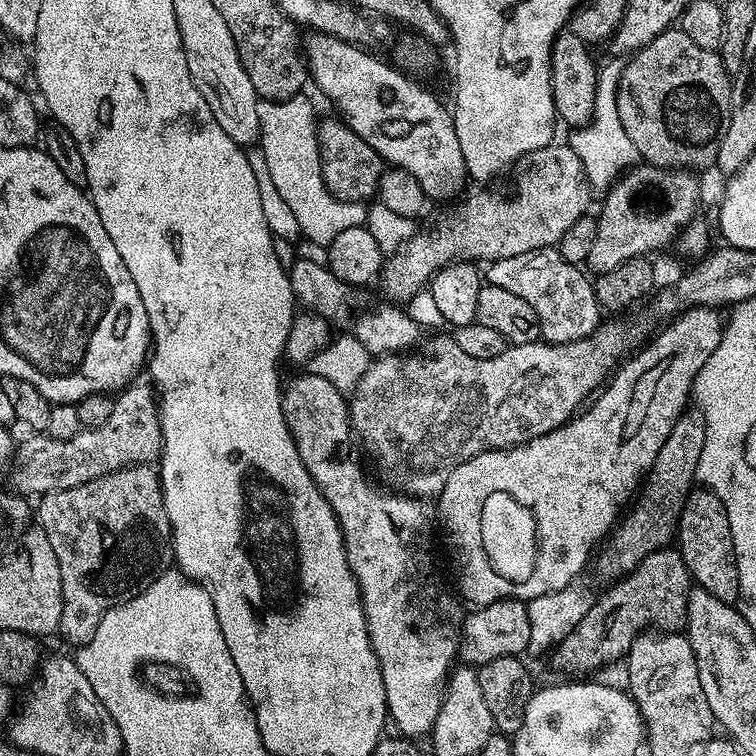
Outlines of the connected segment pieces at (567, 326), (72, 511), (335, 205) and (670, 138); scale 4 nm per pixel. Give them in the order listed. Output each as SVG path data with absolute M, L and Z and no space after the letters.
M556 246L536 248L526 254L514 254L514 258L493 260L487 265L488 272L486 268L487 283L502 286L502 290L510 290L510 294L518 294L518 298L530 302L540 326L540 336L550 344L589 339L602 323L602 309L596 301L593 281L587 280L585 269L575 268L560 250Z
M151 463L134 464L131 468L94 478L94 482L82 482L82 486L70 490L49 492L39 504L38 527L46 530L46 538L50 538L50 546L54 546L62 570L64 605L58 632L75 646L82 646L94 638L98 622L102 622L110 609L142 594L163 572L169 571L173 563L172 527L160 489L160 474Z
M301 94L289 100L260 101L258 148L266 158L274 190L278 190L278 198L283 198L286 206L290 206L290 214L294 214L298 222L301 237L327 246L342 230L363 225L368 219L368 208L356 200L339 200L326 186L316 137L318 116L312 113L312 104L306 97Z
M673 26L658 34L647 46L627 57L618 86L618 116L634 142L637 157L655 168L712 168L716 151L730 126L732 113L733 77L724 68L719 51L702 50L686 38L679 27Z

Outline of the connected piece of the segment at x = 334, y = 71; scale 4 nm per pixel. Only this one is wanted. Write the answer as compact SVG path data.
M312 32L303 41L302 55L311 83L336 103L341 117L374 149L381 160L414 174L425 197L452 196L468 176L458 146L451 111L432 92L415 84L399 67L379 60L367 48L342 42L321 32Z

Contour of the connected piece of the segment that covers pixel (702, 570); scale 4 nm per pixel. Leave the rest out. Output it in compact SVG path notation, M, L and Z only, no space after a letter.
M702 486L691 489L681 503L674 534L678 536L678 551L693 581L720 601L735 603L740 595L740 575L733 554L729 519L721 499Z

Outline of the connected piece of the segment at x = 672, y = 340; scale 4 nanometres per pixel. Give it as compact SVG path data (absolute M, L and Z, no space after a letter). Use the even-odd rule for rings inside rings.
M687 308L679 316L669 319L665 323L668 325L657 336L655 333L639 351L629 355L623 361L622 366L615 369L614 375L603 385L599 395L583 411L573 416L568 423L560 428L550 430L550 434L542 434L538 438L527 440L524 444L515 444L512 448L495 448L489 452L478 454L474 458L462 461L452 471L450 478L446 478L446 486L442 486L438 497L438 503L440 503L440 508L438 504L438 520L439 523L440 520L444 523L446 531L452 532L452 544L456 547L457 558L460 559L461 593L459 592L459 595L465 601L468 599L469 605L479 606L495 600L507 600L509 598L527 602L538 598L542 594L550 594L569 587L575 581L572 579L583 570L584 562L588 558L588 551L595 546L601 537L602 540L612 532L622 512L620 507L628 499L633 499L634 493L641 487L642 481L651 470L652 463L658 457L662 444L666 442L666 438L674 429L677 418L689 407L692 383L696 381L698 370L702 370L706 358L710 358L710 354L714 354L714 350L718 350L720 339L724 337L726 320L723 315L721 317L719 315L721 313L714 308Z

